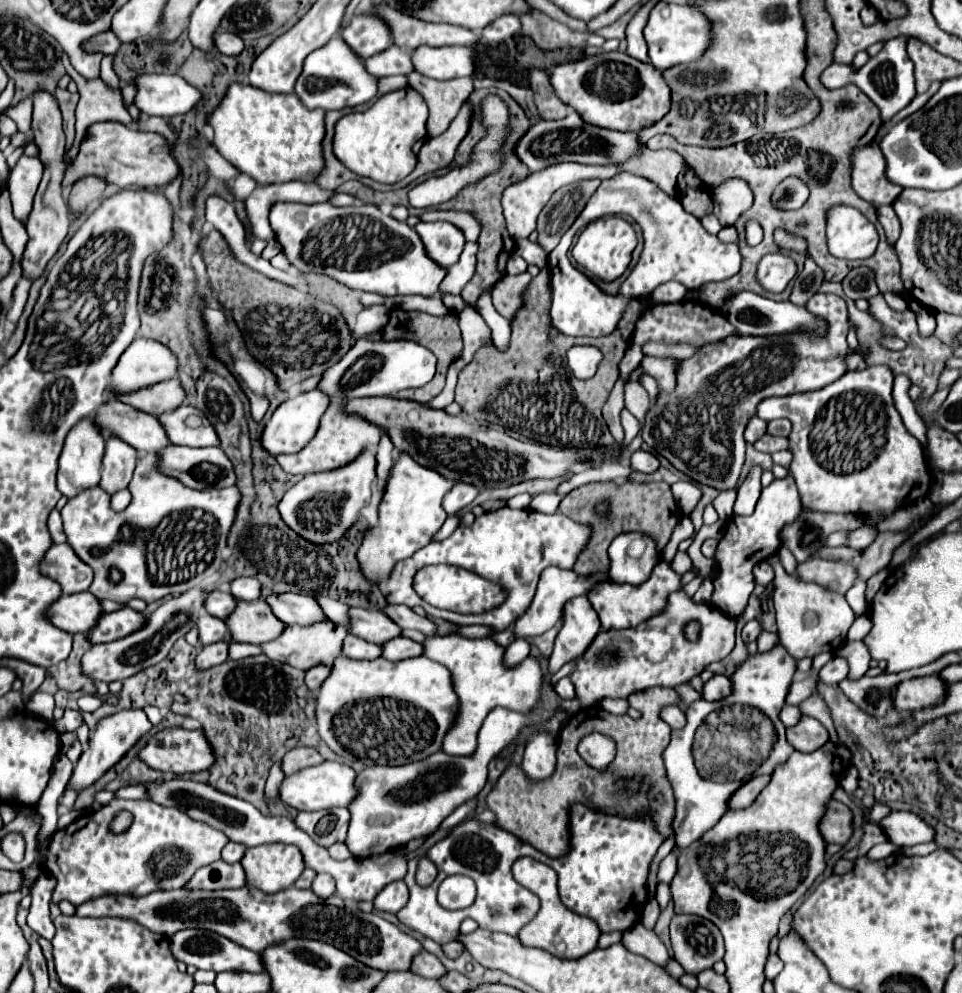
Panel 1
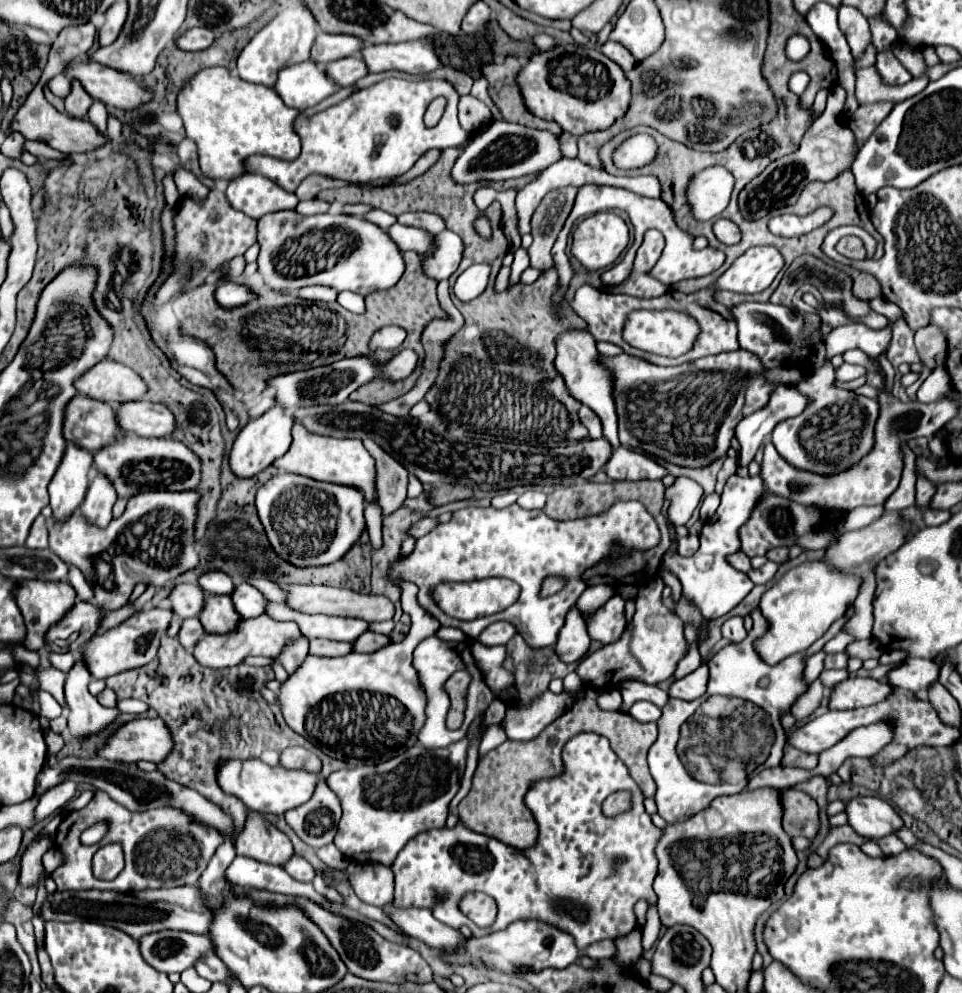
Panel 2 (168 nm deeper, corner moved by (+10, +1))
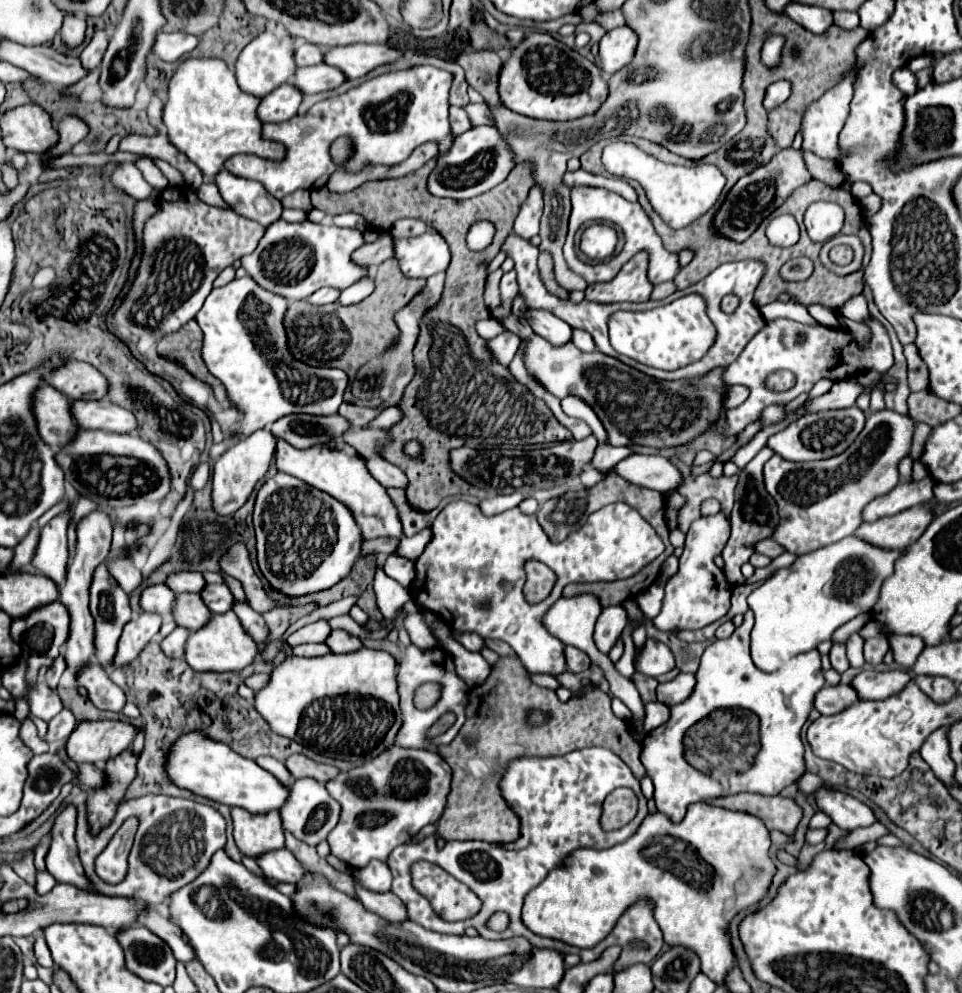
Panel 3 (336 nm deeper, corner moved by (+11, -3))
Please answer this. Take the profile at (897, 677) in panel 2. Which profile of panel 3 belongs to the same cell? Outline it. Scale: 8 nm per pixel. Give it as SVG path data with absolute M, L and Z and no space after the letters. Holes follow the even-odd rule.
M906 670L888 672L860 672L852 686L860 692L862 700L884 700L900 690L904 690L914 678Z

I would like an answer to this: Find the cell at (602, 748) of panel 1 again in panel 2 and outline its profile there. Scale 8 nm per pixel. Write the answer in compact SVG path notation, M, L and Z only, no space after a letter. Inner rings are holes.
M591 732L577 734L563 748L563 772L555 778L543 778L539 782L533 782L529 794L525 794L525 804L533 813L539 827L539 837L533 848L511 848L503 842L497 842L495 838L471 832L463 824L457 824L451 830L433 828L429 832L421 832L421 836L415 836L413 840L409 840L409 844L405 844L405 848L397 854L391 866L395 874L395 906L429 908L433 916L437 916L437 920L449 924L451 928L459 930L461 926L469 926L473 936L485 936L503 930L515 920L541 920L561 932L569 932L579 950L585 950L591 942L607 938L615 940L619 936L625 936L637 928L637 916L633 910L635 904L639 900L647 900L649 906L657 904L657 894L653 892L653 880L657 876L657 858L653 850L661 832L653 826L649 814L645 812L643 798L645 796L635 784L635 780L629 776L627 766L615 756L615 752L603 736ZM615 790L631 790L633 810L615 818L605 818L601 814L601 802ZM617 856L625 858L621 868L613 862ZM469 890L481 890L495 898L499 912L497 922L489 928L479 928L459 912L457 904L461 896ZM557 900L573 900L579 906L585 906L589 910L587 920L577 924L573 916L563 916L563 912L559 910L555 912Z

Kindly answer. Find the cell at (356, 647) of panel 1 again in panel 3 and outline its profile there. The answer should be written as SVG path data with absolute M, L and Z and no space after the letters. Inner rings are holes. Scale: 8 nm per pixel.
M300 644L294 646L294 656L326 656L332 654L332 650L326 644Z

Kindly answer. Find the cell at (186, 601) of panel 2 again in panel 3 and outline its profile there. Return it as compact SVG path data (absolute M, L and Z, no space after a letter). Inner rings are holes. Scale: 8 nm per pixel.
M156 584L156 586L148 586L142 592L142 610L144 612L156 612L160 616L170 616L176 604L176 592L164 584Z

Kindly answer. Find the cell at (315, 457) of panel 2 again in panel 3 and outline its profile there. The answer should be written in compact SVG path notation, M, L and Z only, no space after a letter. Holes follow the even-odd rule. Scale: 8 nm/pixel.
M278 440L276 446L276 468L280 472L292 474L300 480L304 480L306 484L328 492L334 498L340 498L342 504L346 504L360 530L364 540L372 540L372 538L380 538L380 536L402 536L402 524L398 520L398 512L396 506L392 504L390 496L386 494L386 488L372 478L372 474L368 472L366 460L346 442L332 442L332 444L324 444L324 446L312 446L306 450L294 448L292 444L288 444L286 440Z

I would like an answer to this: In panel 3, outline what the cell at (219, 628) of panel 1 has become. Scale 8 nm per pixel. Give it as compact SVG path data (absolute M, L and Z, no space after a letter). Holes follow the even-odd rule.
M178 626L170 636L166 636L162 640L162 650L166 652L166 656L184 658L184 646L186 646L188 636L190 636L190 630L182 628L182 626Z

